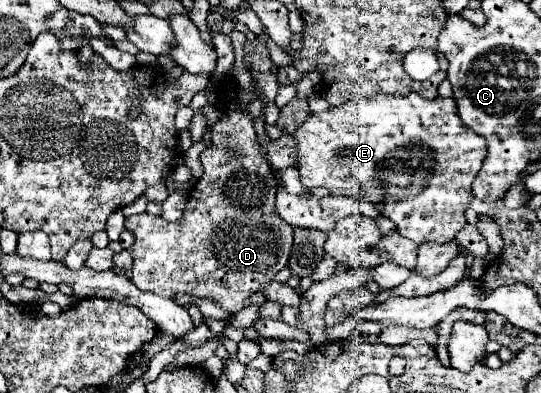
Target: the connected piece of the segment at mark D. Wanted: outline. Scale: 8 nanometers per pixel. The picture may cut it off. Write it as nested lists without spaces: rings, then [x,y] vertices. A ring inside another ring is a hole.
[[[231,86],[221,94],[221,98],[225,114],[223,118],[219,118],[219,122],[211,126],[213,146],[201,152],[205,172],[201,180],[195,182],[181,220],[167,222],[163,220],[163,216],[151,216],[143,212],[137,216],[129,216],[125,220],[125,228],[131,230],[135,236],[135,242],[131,246],[131,280],[137,284],[137,288],[155,292],[165,298],[173,298],[175,294],[209,298],[215,304],[219,304],[225,312],[237,314],[239,310],[249,306],[251,294],[267,286],[273,280],[273,276],[287,266],[293,244],[293,228],[285,224],[285,220],[281,220],[281,216],[277,214],[277,188],[271,174],[271,166],[267,164],[265,156],[261,156],[261,148],[257,148],[257,134],[253,130],[251,118],[241,110],[241,106],[255,100],[255,96]],[[231,146],[239,148],[243,154],[233,154],[229,150]]]

